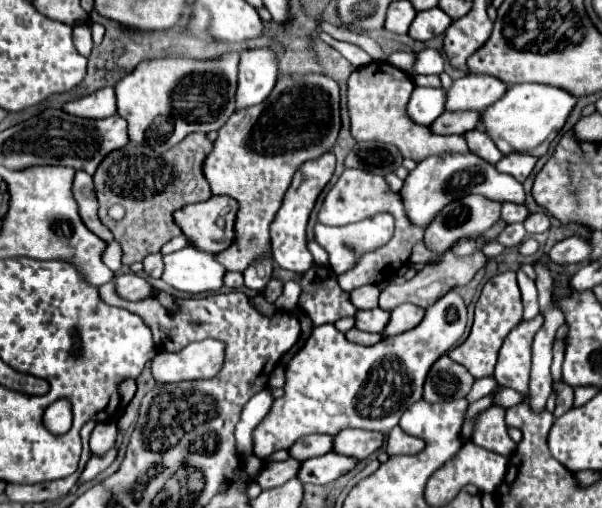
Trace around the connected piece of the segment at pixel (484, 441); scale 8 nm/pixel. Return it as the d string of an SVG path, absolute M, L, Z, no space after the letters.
M490 406L488 410L480 412L474 418L474 428L472 428L472 442L498 452L502 456L510 456L516 448L516 444L510 440L504 424L504 408Z

